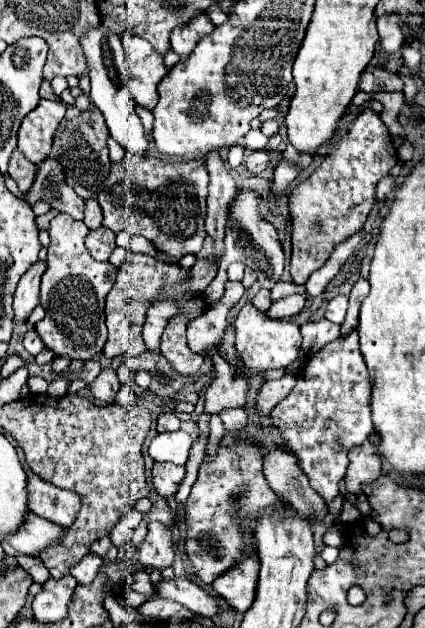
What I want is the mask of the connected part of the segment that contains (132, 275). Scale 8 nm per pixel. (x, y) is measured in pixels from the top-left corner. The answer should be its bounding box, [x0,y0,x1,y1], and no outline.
[103,253,189,357]

